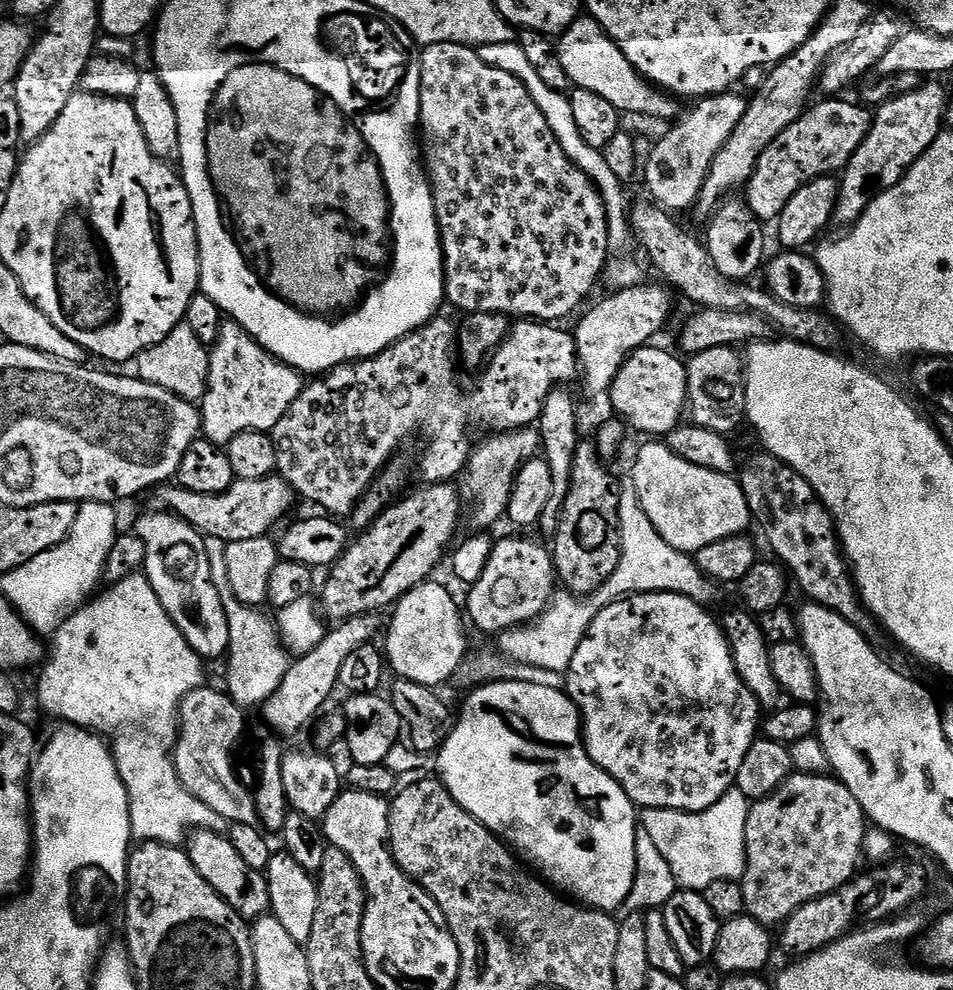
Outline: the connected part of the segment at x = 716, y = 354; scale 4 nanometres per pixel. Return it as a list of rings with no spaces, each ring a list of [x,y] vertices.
[[[735,347],[715,348],[699,352],[687,361],[688,402],[687,411],[691,423],[706,430],[732,434],[732,431],[746,420],[748,403],[746,402],[746,360]]]

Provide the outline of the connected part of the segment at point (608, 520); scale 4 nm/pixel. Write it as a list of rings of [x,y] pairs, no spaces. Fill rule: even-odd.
[[[581,442],[572,463],[572,488],[564,503],[554,543],[556,575],[572,595],[587,598],[607,585],[620,561],[620,492],[608,473],[609,465],[600,459],[596,445]]]

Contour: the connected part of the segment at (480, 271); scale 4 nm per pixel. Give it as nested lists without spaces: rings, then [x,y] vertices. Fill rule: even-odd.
[[[454,42],[429,44],[420,53],[422,82],[418,93],[422,156],[430,177],[432,197],[436,203],[436,218],[440,225],[440,239],[444,246],[444,290],[447,303],[461,308],[464,314],[492,312],[495,316],[531,318],[536,322],[564,322],[568,315],[596,288],[596,279],[603,277],[609,263],[608,214],[596,183],[564,153],[558,138],[551,132],[550,123],[535,105],[530,90],[514,74],[486,65],[475,47]]]

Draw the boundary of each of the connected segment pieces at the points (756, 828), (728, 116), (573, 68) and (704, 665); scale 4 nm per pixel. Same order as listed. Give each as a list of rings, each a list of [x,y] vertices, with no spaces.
[[[796,772],[789,776],[778,791],[755,801],[748,808],[744,831],[746,866],[742,877],[746,894],[745,913],[754,917],[759,924],[780,926],[794,914],[794,910],[806,906],[806,902],[814,902],[852,883],[860,859],[866,856],[869,831],[870,824],[862,806],[858,806],[858,798],[854,798],[854,794],[850,794],[850,790],[846,790],[835,775],[815,776]]]
[[[729,90],[720,92],[717,96],[703,97],[697,103],[700,105],[688,117],[685,115],[679,122],[673,123],[669,127],[673,128],[657,142],[656,149],[652,152],[652,158],[648,162],[649,193],[647,192],[647,195],[669,213],[681,214],[680,212],[686,211],[688,207],[689,211],[699,201],[700,191],[706,182],[706,174],[710,170],[718,150],[722,150],[722,146],[726,146],[730,134],[734,134],[738,122],[742,122],[742,118],[748,109],[748,100],[745,97],[740,97],[738,93],[739,91]]]
[[[579,17],[571,27],[564,30],[560,39],[560,61],[573,87],[601,95],[624,116],[634,114],[672,122],[681,115],[679,101],[669,93],[649,84],[592,17]]]
[[[638,592],[618,598],[613,604],[602,609],[594,618],[594,622],[590,622],[590,630],[586,630],[586,638],[582,638],[582,646],[578,646],[578,651],[574,653],[574,662],[570,662],[568,667],[566,691],[580,712],[588,757],[624,787],[624,793],[637,809],[669,808],[675,812],[701,812],[714,806],[734,787],[738,770],[742,770],[742,761],[746,758],[746,750],[750,750],[761,731],[760,704],[754,694],[750,694],[746,682],[742,682],[738,674],[732,657],[732,647],[724,637],[724,629],[721,628],[719,619],[715,615],[712,617],[708,611],[705,605],[673,592]]]

